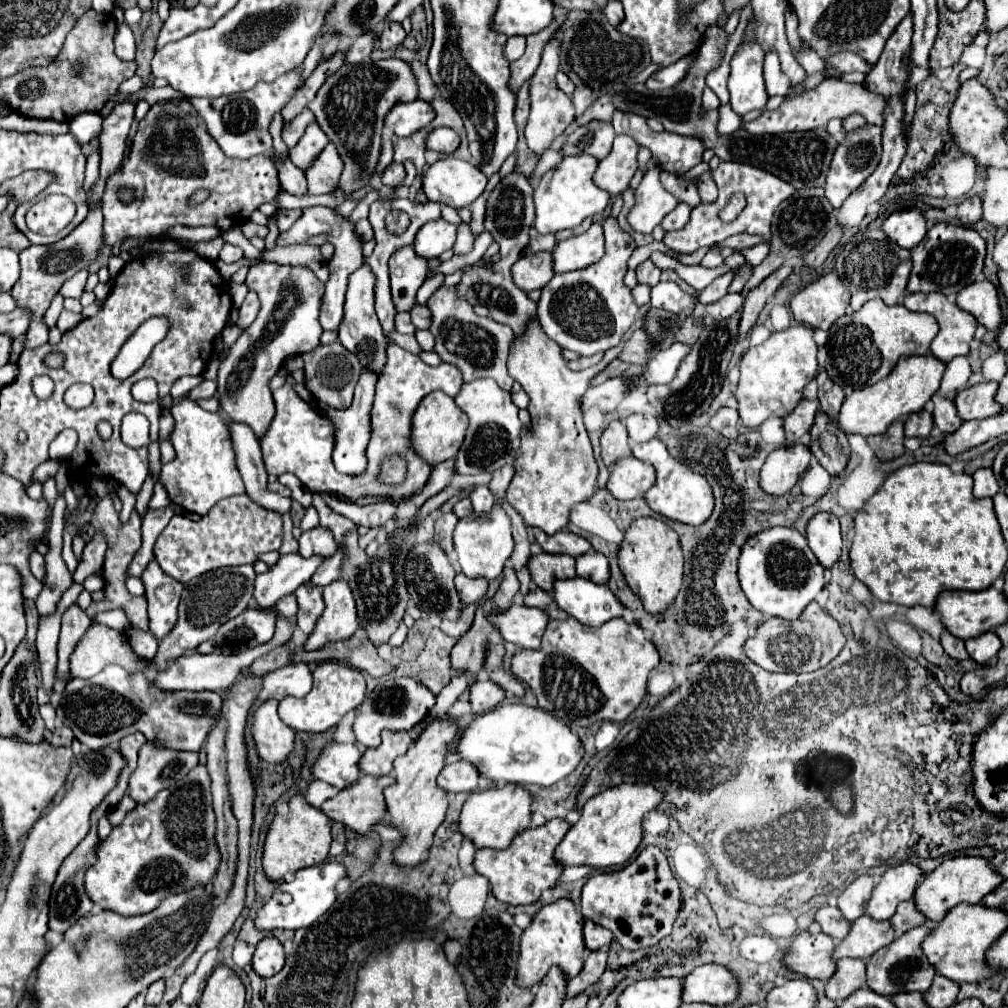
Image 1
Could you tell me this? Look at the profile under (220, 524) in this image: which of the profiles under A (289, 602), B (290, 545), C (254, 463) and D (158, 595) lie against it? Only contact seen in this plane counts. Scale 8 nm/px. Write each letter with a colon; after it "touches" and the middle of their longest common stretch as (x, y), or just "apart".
A: apart
B: touches (282, 532)
C: touches (261, 505)
D: touches (167, 573)

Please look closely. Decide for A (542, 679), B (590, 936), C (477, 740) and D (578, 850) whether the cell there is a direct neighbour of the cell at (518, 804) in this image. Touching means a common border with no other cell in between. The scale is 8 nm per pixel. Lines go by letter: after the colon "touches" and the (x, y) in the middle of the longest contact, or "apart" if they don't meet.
A: apart
B: apart
C: touches (510, 782)
D: apart

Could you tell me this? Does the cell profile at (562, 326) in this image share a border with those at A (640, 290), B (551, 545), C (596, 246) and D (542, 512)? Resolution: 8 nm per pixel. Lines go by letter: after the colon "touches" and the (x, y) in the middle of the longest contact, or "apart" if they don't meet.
A: touches (634, 300)
B: apart
C: touches (594, 262)
D: touches (547, 334)

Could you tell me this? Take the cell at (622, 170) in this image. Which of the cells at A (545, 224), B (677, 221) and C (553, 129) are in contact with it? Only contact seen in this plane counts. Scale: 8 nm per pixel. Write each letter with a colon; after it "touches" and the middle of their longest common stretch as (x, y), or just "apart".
A: touches (597, 185)
B: apart
C: apart

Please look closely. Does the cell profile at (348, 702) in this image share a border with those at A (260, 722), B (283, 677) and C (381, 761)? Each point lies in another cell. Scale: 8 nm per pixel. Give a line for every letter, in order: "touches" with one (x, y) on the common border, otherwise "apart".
A: touches (285, 722)
B: touches (307, 693)
C: apart

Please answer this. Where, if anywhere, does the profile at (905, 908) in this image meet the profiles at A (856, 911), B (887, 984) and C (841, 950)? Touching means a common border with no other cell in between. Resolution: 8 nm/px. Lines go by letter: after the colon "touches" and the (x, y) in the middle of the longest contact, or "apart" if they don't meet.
A: apart
B: touches (911, 928)
C: touches (892, 927)

